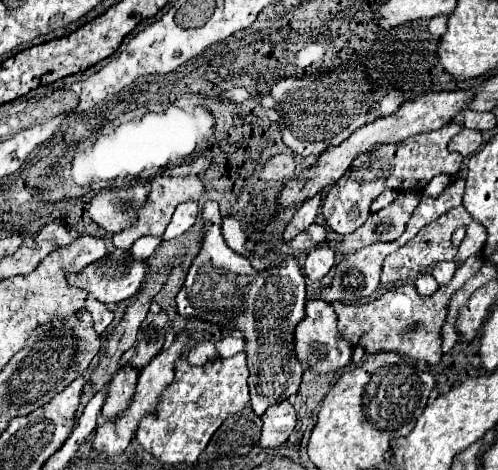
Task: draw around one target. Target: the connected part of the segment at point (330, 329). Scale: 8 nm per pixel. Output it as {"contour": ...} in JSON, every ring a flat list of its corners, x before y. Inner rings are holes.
{"contour":[[312,300,306,304,306,316,300,326,296,326,296,354,300,362,314,366,318,372,334,372,340,366,346,366,352,356,352,344,340,336,338,332,338,316,330,302,324,300]]}

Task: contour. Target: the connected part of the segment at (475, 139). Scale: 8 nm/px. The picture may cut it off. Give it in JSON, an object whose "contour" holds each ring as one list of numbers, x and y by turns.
{"contour":[[464,128,458,136,454,136,448,144,450,152,458,152,462,156,472,156,482,144,482,134,478,130,468,130]]}

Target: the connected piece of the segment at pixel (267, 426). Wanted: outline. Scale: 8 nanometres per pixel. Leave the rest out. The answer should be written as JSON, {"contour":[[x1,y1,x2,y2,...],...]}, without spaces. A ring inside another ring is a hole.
{"contour":[[280,402,270,406,262,416,262,434,260,434,260,448,278,448,286,444,288,436,296,426,296,412,290,402]]}

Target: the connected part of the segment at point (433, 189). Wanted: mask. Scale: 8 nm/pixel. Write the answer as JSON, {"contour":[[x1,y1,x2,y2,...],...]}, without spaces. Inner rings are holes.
{"contour":[[436,176,436,178,426,186,424,194,426,194,426,196,436,196,436,194,440,194,440,192,448,186,448,178,450,178,450,176]]}

